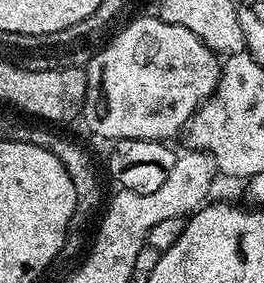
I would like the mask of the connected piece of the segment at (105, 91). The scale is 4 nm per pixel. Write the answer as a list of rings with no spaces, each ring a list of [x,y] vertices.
[[[159,16],[137,18],[129,22],[101,51],[94,53],[87,65],[87,93],[83,118],[89,121],[89,130],[101,138],[142,138],[168,143],[177,133],[188,127],[193,113],[203,105],[221,79],[221,62],[195,32],[167,24]]]

